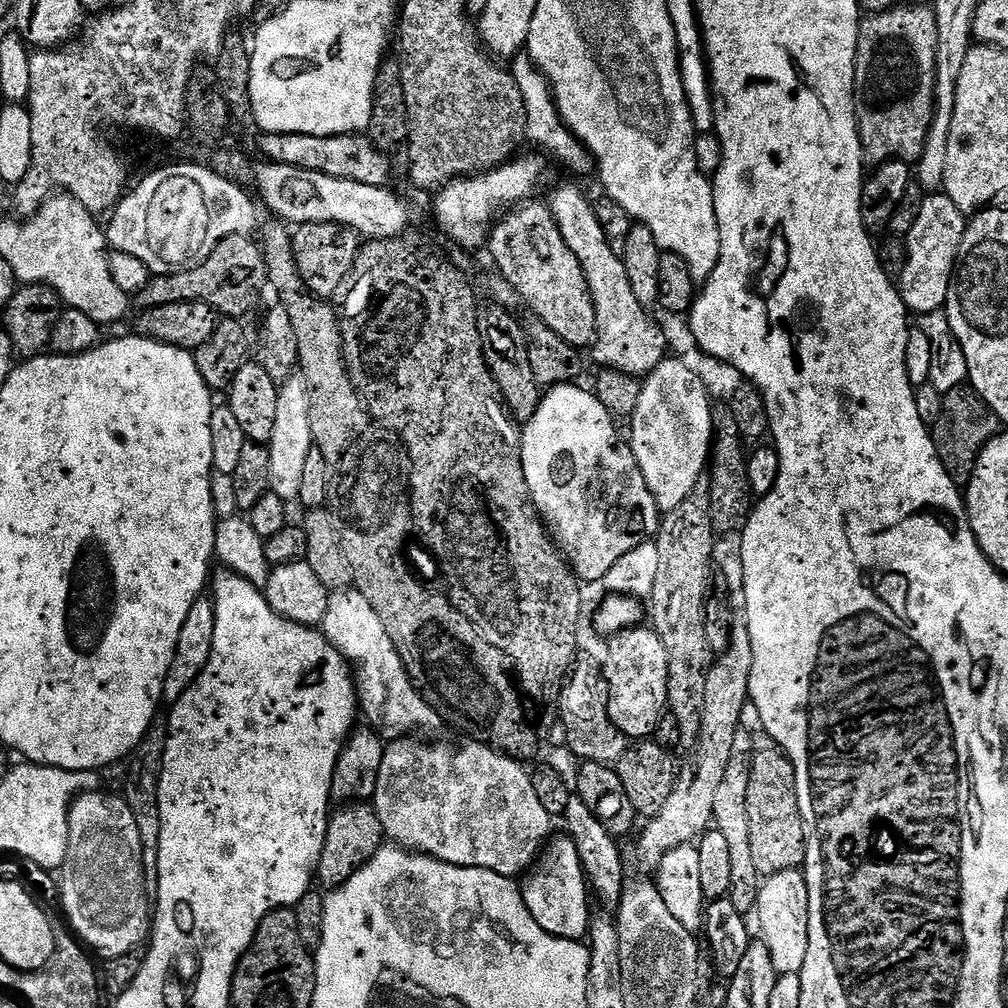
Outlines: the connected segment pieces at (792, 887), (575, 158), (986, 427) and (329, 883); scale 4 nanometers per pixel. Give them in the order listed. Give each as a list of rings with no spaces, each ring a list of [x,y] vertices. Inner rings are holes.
[[[791,868],[767,877],[761,883],[754,909],[755,915],[760,915],[759,935],[770,950],[770,958],[774,958],[774,970],[782,976],[791,972],[800,973],[806,962],[812,892],[810,887],[808,888],[807,878],[802,873],[803,871]]]
[[[526,54],[517,55],[511,61],[510,71],[512,77],[518,82],[518,90],[522,90],[522,98],[526,102],[527,139],[529,141],[533,140],[541,148],[539,151],[545,157],[553,156],[564,167],[569,168],[574,175],[589,175],[591,177],[596,171],[596,161],[592,159],[588,149],[565,128],[559,112],[556,111],[556,102],[552,98],[552,89],[548,81],[544,79],[543,72],[532,63],[532,60]]]
[[[961,386],[943,393],[942,412],[930,431],[938,458],[942,466],[946,466],[946,474],[950,474],[953,482],[964,490],[972,480],[980,451],[1000,435],[1002,425],[991,406],[972,387]]]
[[[353,802],[337,807],[328,817],[326,846],[322,846],[322,858],[318,862],[316,876],[325,884],[325,889],[341,888],[380,848],[385,847],[384,827],[378,818],[375,807],[368,802]]]

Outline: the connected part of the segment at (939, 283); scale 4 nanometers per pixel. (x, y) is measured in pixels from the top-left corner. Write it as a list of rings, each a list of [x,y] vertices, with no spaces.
[[[925,195],[918,219],[906,237],[908,245],[906,270],[902,270],[898,278],[900,296],[909,313],[921,317],[941,311],[947,305],[962,250],[962,238],[967,229],[966,213],[958,210],[958,206],[954,206],[954,202],[950,202],[948,196]]]

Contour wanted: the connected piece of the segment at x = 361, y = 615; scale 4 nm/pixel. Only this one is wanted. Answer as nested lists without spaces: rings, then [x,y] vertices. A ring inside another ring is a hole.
[[[338,588],[329,595],[326,618],[322,625],[324,637],[354,665],[354,679],[362,716],[369,725],[385,733],[412,734],[415,728],[441,727],[442,721],[435,708],[421,698],[420,691],[412,685],[406,666],[382,626],[382,618],[370,602],[355,588]]]

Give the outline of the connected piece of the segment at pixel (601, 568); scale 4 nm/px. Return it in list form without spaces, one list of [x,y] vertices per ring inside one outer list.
[[[576,382],[556,384],[541,395],[534,418],[523,425],[520,449],[526,486],[552,539],[581,581],[600,582],[622,554],[630,554],[630,550],[655,537],[662,513],[646,486],[646,478],[642,478],[642,470],[638,470],[631,447],[616,429],[617,421],[602,406],[595,391],[587,392],[579,386]]]

